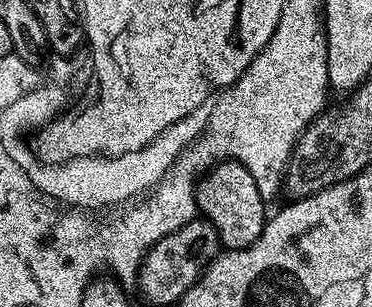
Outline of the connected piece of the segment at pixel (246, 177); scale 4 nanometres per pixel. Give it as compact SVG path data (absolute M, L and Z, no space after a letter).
M218 160L198 180L195 192L198 210L204 214L216 234L221 235L221 241L225 244L226 250L245 249L255 239L259 239L267 220L267 212L265 213L267 201L262 197L251 171L247 171L247 167L242 161Z

